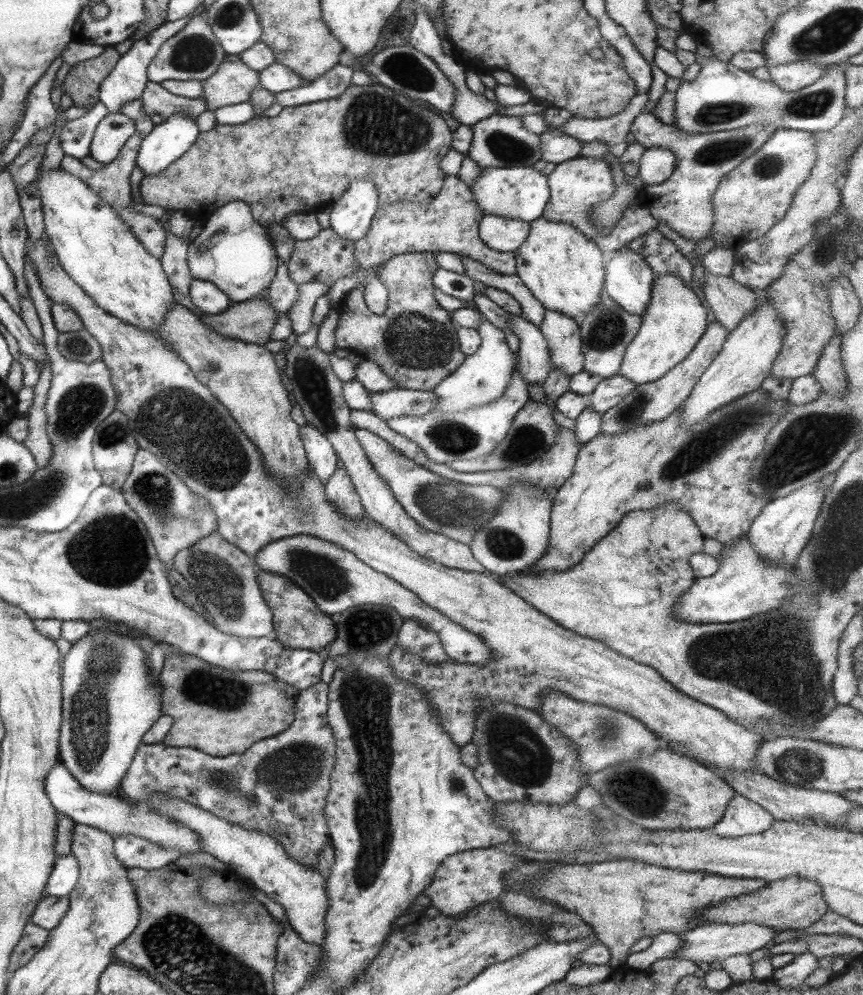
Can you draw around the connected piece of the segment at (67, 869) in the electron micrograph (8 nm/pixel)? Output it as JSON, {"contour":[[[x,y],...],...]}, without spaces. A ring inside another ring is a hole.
{"contour":[[[71,853],[57,857],[54,860],[53,870],[49,875],[49,880],[45,883],[45,889],[43,889],[43,895],[39,897],[39,901],[51,896],[53,898],[68,897],[77,885],[78,878],[77,859]]]}

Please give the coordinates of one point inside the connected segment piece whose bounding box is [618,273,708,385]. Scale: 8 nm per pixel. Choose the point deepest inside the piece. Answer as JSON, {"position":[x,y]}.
{"position":[674,320]}

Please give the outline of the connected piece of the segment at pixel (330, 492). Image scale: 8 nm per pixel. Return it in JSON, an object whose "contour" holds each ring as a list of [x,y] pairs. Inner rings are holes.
{"contour":[[[339,460],[336,469],[324,482],[324,491],[326,499],[332,504],[332,507],[344,517],[348,519],[365,517],[359,495],[355,492],[345,467]]]}

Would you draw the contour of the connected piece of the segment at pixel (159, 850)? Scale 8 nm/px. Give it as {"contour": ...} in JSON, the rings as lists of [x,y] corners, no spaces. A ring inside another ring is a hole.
{"contour":[[[125,834],[113,841],[113,854],[121,866],[126,868],[140,868],[141,870],[170,868],[171,862],[179,856],[176,848],[163,848],[134,835]]]}

